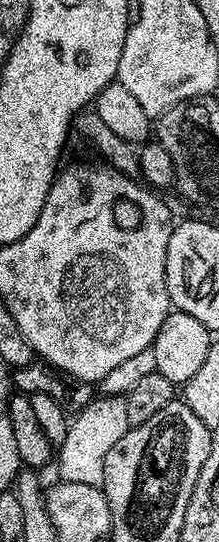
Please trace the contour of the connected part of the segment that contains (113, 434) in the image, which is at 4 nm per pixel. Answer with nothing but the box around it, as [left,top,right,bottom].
[56,396,128,486]

